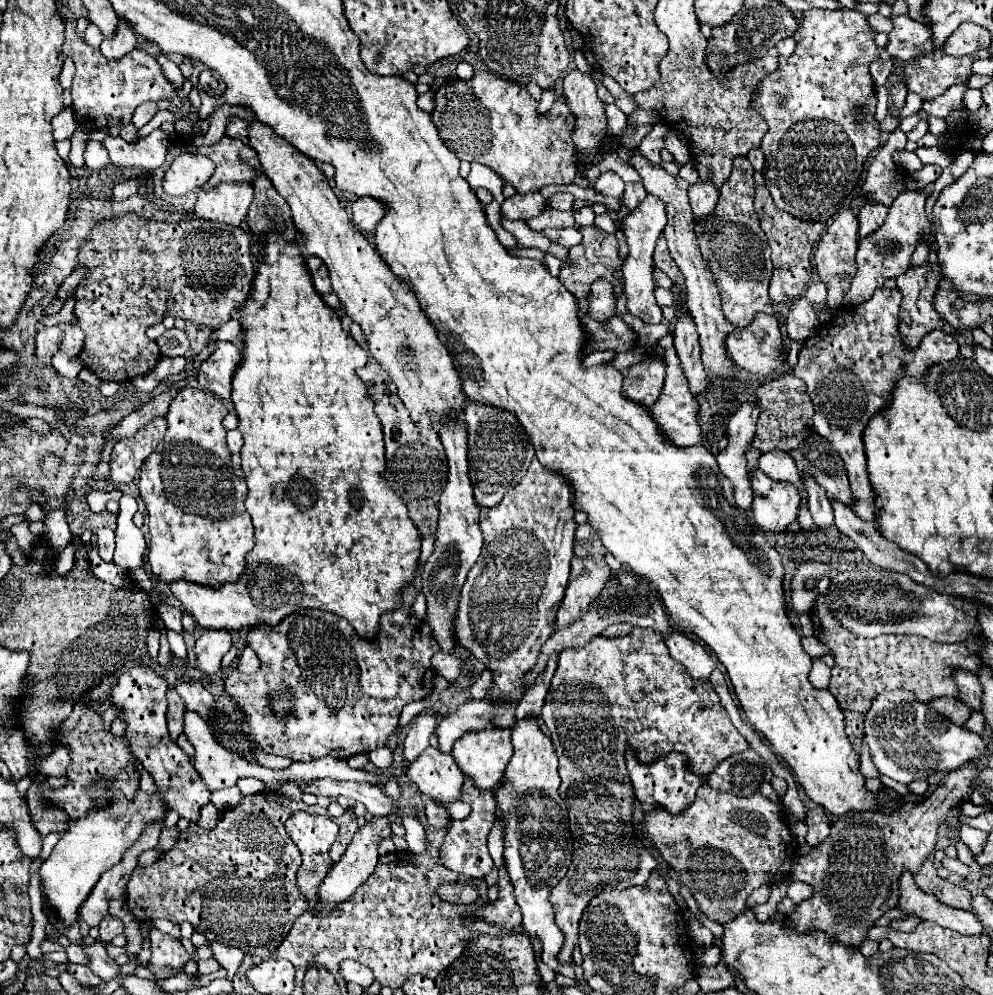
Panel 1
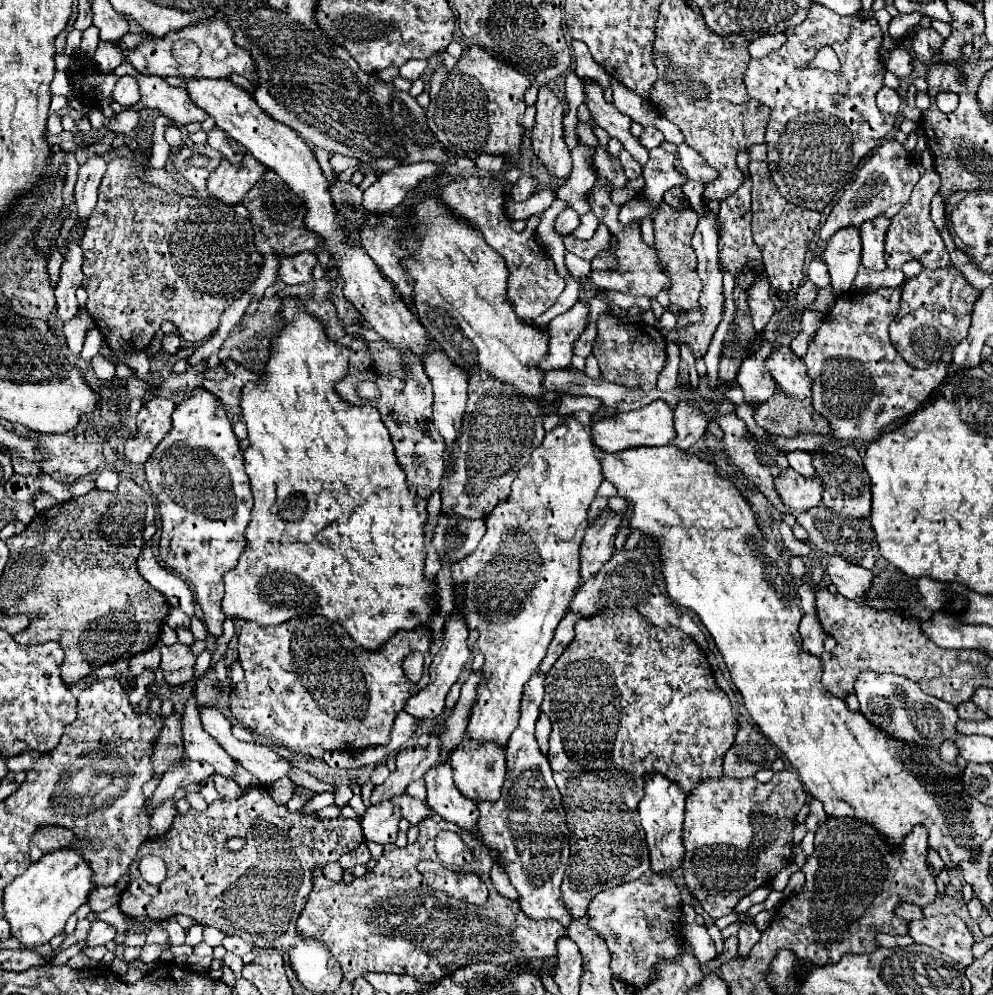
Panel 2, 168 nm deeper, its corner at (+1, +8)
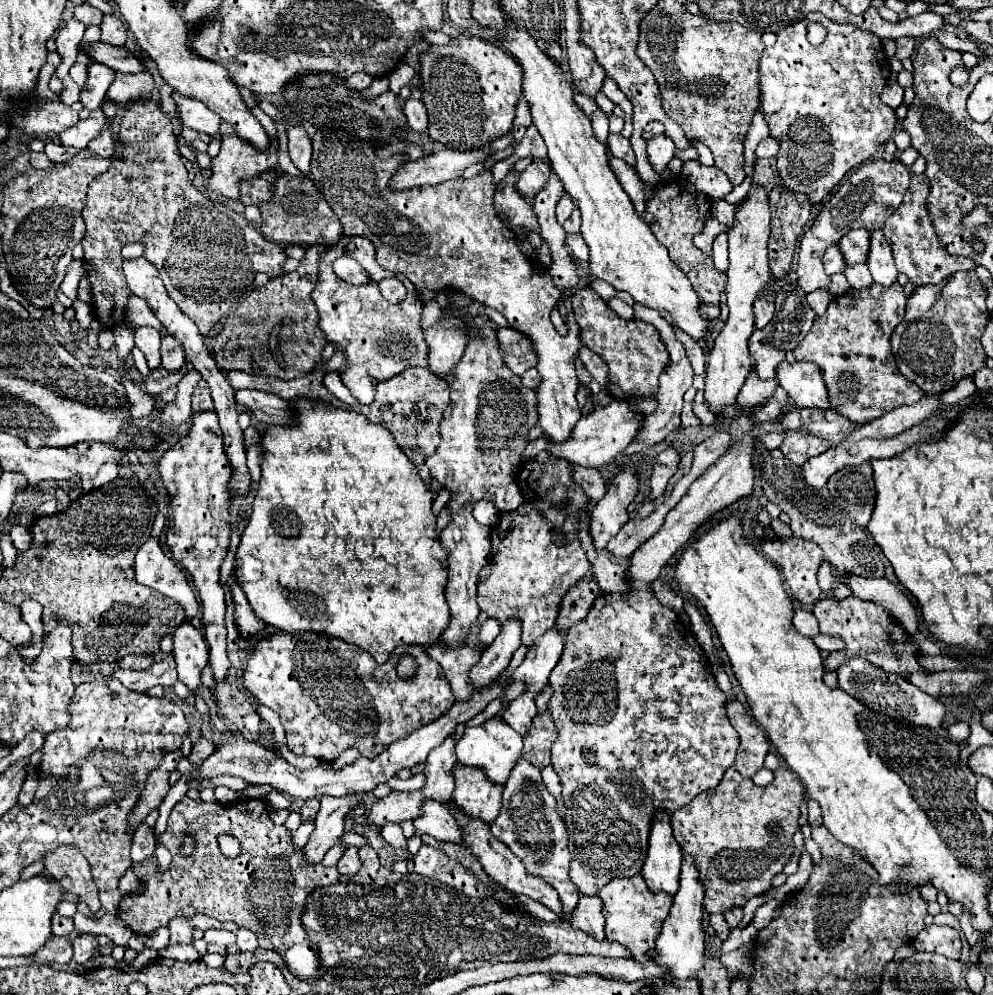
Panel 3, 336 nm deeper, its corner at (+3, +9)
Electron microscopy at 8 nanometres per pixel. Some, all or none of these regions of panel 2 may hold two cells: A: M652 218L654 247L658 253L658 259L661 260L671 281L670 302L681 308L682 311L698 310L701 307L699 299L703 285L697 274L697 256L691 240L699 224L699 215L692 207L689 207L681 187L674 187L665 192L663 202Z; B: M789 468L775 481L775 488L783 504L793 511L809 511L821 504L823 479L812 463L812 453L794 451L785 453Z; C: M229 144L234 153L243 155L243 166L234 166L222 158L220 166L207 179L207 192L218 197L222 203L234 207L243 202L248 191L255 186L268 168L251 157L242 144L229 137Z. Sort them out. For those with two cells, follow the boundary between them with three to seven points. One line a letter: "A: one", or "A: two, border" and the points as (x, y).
A: two, border (663, 201), (678, 212), (688, 207)
B: two, border (789, 467), (803, 475), (808, 476), (815, 473)
C: one

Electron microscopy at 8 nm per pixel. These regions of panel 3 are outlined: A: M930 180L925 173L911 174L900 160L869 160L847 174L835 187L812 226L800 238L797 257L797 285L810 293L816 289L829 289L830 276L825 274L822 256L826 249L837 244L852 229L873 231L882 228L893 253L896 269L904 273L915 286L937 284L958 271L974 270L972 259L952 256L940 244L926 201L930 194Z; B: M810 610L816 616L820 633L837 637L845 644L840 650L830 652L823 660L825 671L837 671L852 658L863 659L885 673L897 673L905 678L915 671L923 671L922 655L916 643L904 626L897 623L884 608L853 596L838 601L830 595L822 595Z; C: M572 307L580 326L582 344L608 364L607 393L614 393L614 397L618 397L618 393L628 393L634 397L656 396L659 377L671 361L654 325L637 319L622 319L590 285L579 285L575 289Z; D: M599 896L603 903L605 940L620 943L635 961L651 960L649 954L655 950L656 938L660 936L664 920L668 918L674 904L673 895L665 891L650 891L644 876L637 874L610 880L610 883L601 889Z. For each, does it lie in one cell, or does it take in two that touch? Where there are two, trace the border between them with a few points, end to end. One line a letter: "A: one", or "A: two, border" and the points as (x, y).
A: two, border (911, 174), (901, 203), (886, 219), (883, 227)
B: one
C: one
D: one

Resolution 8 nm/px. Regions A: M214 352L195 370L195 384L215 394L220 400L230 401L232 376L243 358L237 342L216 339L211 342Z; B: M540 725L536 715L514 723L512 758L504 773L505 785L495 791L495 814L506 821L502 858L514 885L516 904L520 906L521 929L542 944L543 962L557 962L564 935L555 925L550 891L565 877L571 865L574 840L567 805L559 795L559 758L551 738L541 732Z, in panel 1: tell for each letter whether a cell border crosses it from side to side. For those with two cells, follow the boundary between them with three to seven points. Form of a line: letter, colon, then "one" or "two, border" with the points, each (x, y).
A: one
B: one

